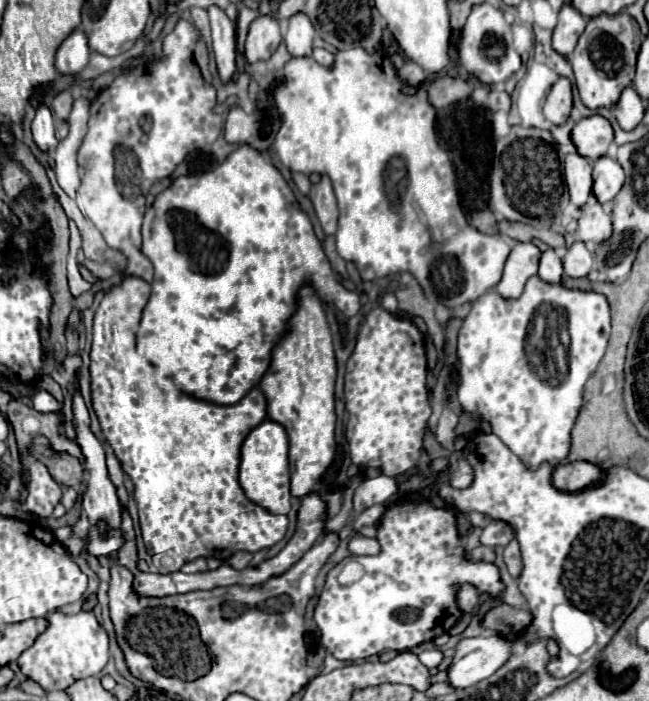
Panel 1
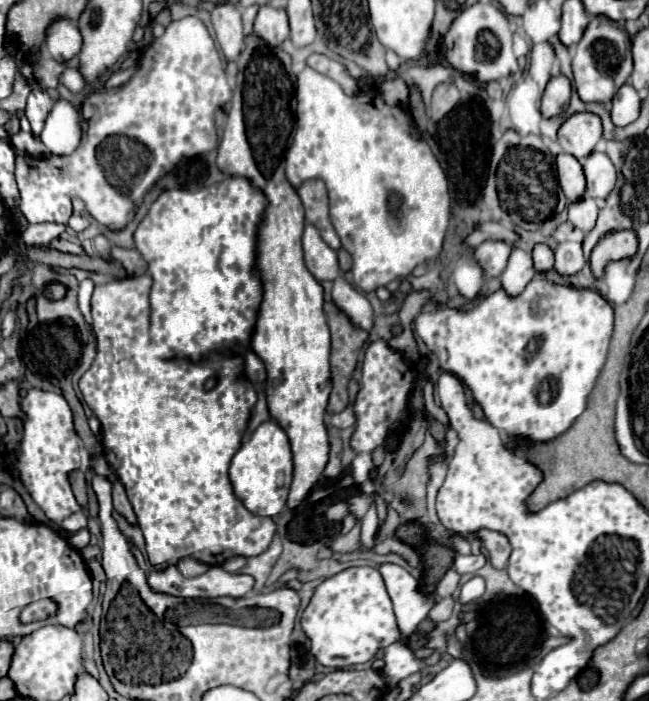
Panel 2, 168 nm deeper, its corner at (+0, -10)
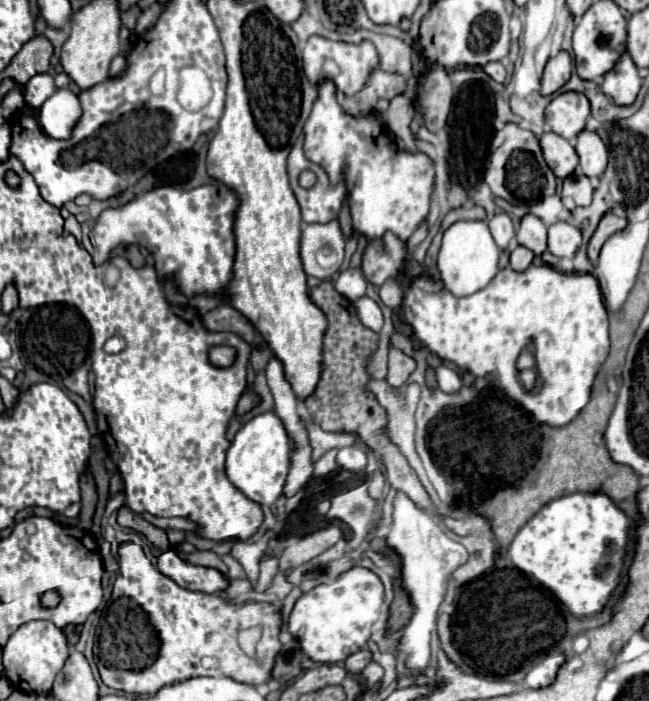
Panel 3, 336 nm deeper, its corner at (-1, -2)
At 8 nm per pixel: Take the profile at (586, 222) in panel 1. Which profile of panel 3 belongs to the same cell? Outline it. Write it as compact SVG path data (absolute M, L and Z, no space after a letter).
M570 175L570 179L564 179L562 183L562 195L570 197L576 205L590 205L594 187L590 185L590 179L586 175Z

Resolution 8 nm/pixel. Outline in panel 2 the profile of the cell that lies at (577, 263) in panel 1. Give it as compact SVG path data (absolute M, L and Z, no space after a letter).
M577 241L559 243L555 253L557 273L561 273L563 277L571 277L571 275L577 275L583 269L583 265L585 265L585 257L581 251L581 243Z

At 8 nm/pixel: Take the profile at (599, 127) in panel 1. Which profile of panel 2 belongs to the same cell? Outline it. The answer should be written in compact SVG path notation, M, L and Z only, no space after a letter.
M575 113L559 129L559 145L563 147L565 153L577 157L579 161L589 157L597 149L597 141L601 137L603 137L603 125L601 125L601 119L593 113Z

